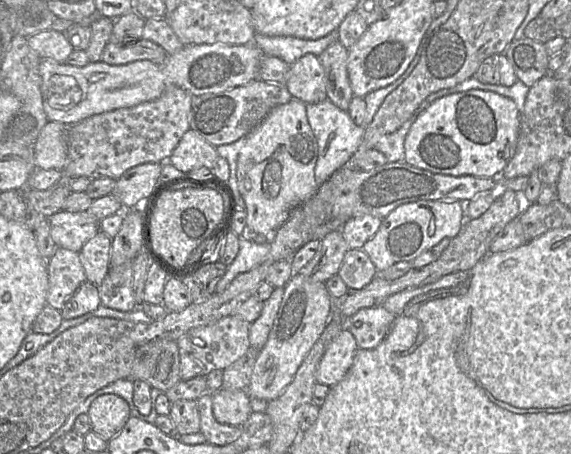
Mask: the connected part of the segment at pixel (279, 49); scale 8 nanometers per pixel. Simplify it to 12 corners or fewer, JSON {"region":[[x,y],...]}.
{"region":[[338,29],[315,40],[255,33],[264,54],[291,65],[319,56],[338,40]]}

